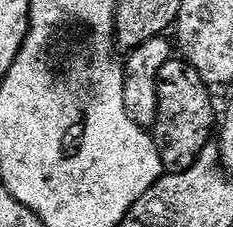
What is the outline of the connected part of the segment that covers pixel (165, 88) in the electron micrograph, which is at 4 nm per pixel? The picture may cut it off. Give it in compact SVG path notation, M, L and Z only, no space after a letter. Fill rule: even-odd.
M171 58L159 70L157 79L157 94L159 96L159 108L157 117L151 129L151 135L155 146L159 150L162 169L172 174L187 170L199 158L199 154L205 149L215 136L215 116L213 120L213 96L210 85L199 78L199 74L189 65L184 58Z

